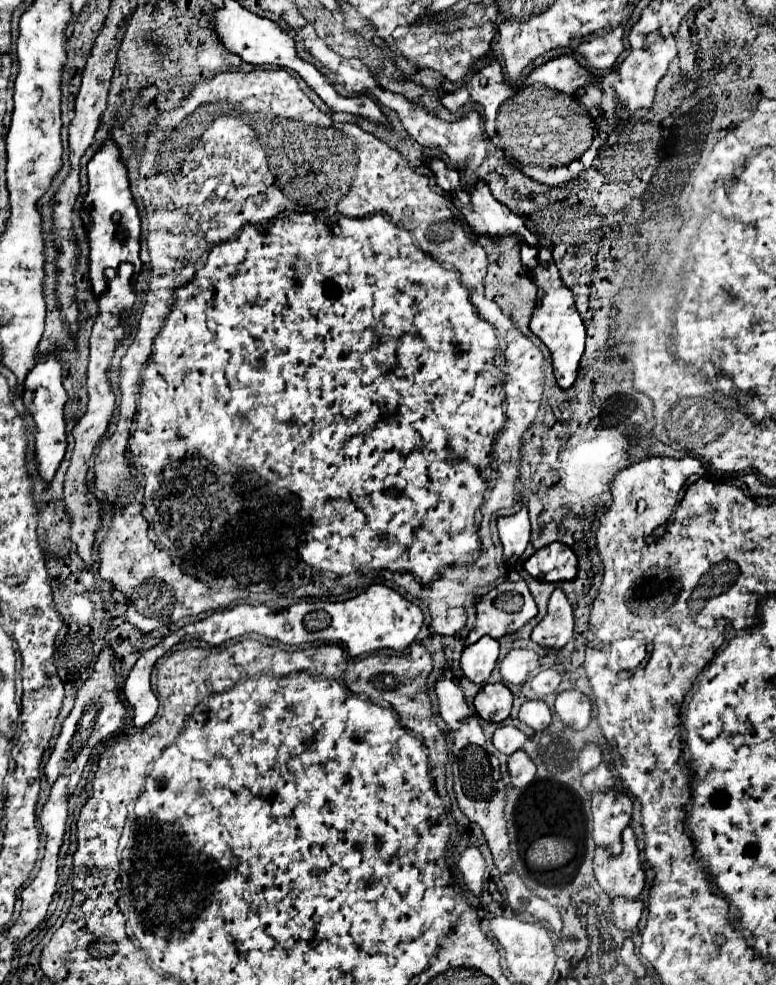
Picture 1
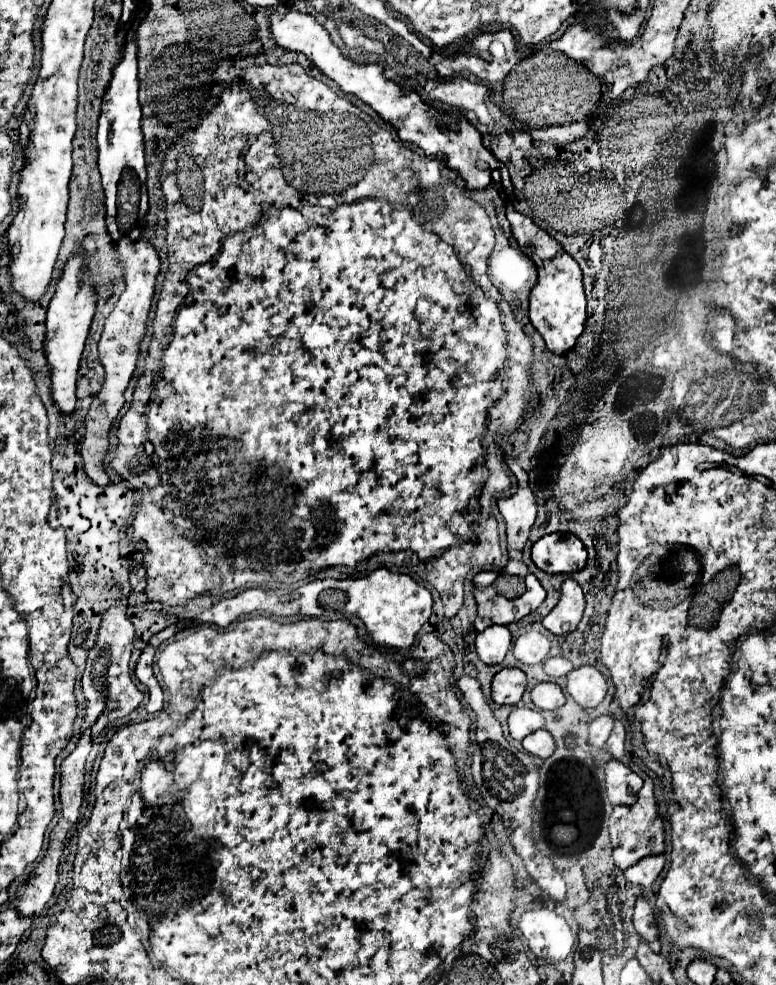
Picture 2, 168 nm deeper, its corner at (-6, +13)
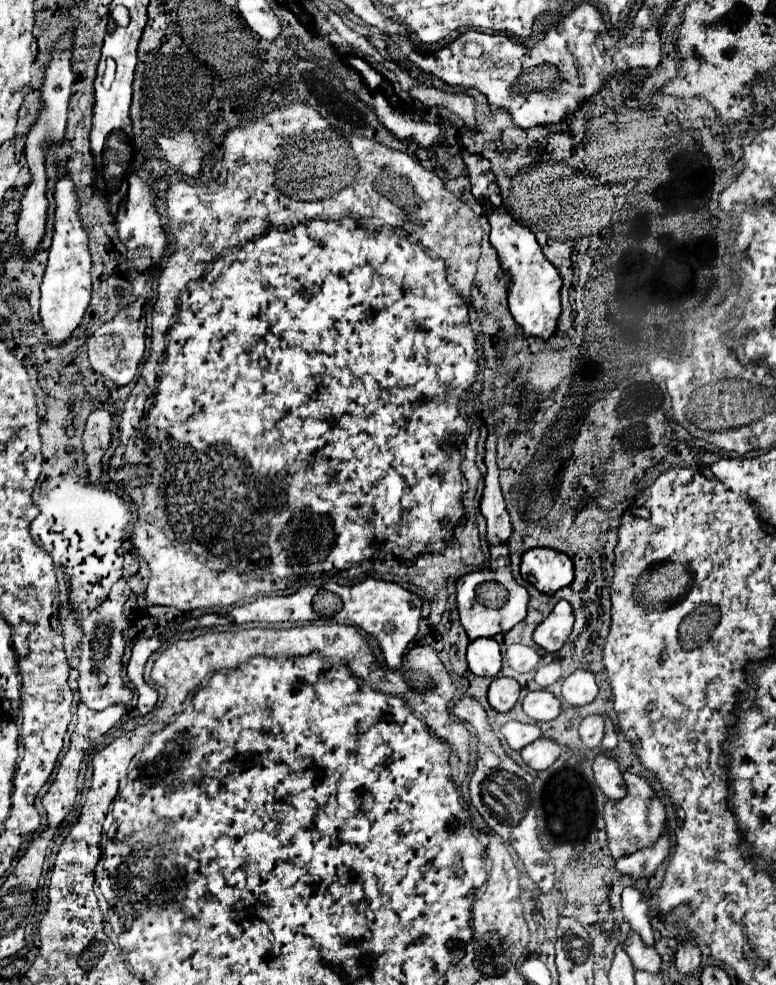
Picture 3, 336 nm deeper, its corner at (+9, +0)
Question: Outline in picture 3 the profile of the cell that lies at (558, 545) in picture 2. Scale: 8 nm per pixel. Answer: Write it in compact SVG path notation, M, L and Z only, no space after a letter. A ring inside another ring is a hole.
M530 549L522 555L520 575L540 593L552 595L574 579L574 563L566 553L556 549Z

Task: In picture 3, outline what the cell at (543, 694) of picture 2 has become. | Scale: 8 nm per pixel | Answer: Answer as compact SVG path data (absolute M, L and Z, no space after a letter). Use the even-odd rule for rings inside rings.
M532 691L522 701L524 713L532 721L552 721L560 713L560 701L548 691Z

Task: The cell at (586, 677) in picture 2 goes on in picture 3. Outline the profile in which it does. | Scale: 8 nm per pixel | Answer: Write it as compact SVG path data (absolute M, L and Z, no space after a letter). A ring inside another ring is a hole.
M574 671L564 679L562 697L572 707L584 707L592 703L598 695L598 685L592 671Z

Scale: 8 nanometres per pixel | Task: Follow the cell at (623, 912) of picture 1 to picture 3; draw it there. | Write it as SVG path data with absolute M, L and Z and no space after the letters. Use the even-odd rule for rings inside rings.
M664 831L660 841L656 841L656 847L644 849L644 851L640 849L628 857L622 857L620 861L616 861L616 869L624 877L632 877L634 881L648 879L654 875L656 867L668 857L668 853L670 853L670 843L668 843L668 835Z

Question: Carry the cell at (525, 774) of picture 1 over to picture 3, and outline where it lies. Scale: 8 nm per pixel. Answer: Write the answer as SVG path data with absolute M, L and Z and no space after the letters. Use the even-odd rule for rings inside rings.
M540 737L534 743L526 745L520 753L528 767L532 767L534 771L542 771L542 769L548 769L558 759L560 747L554 741Z

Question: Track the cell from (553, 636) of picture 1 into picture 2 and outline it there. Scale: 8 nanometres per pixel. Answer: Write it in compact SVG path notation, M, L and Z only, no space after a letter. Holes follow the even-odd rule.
M565 580L563 588L561 588L561 600L559 604L543 618L543 626L557 634L557 636L567 636L569 632L573 632L583 616L585 610L585 598L583 598L583 590L575 580Z

